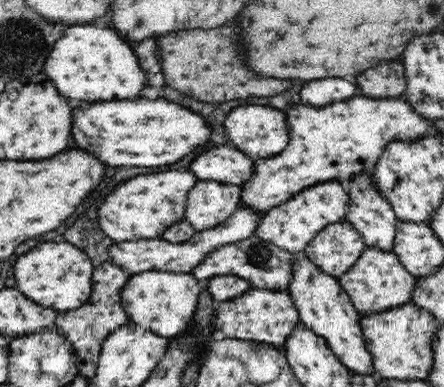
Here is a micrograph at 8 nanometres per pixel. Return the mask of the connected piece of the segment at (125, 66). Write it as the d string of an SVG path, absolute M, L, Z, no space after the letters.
M68 28L64 36L54 44L54 50L48 56L44 70L62 96L84 102L138 98L140 92L146 88L146 72L142 72L134 50L126 40L120 40L120 34L112 32L112 28Z

